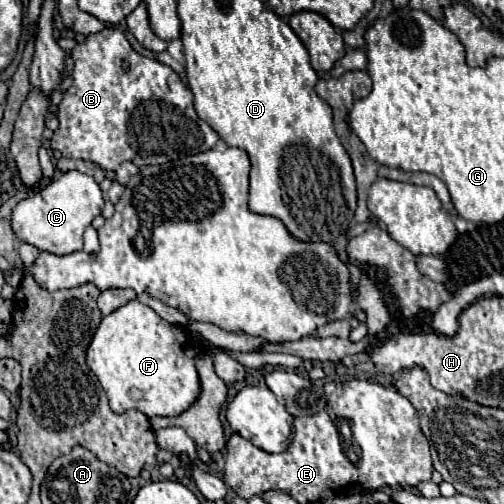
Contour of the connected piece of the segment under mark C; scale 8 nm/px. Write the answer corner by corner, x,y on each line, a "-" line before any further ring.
72,170
62,174
44,190
32,192
28,198
20,200
12,210
10,224
14,234
22,242
32,244
38,250
52,252
56,256
64,256
82,250
82,234
92,224
92,220
100,214
102,206
104,206
102,190
94,182
94,178

